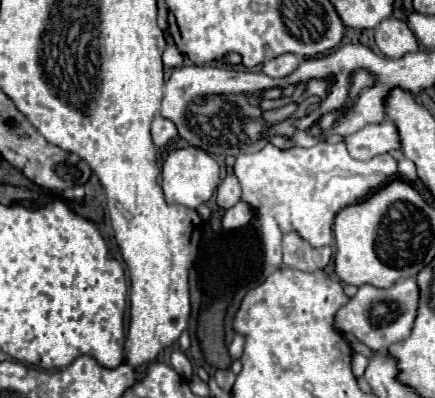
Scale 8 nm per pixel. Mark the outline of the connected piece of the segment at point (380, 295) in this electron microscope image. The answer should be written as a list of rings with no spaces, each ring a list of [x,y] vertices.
[[[402,279],[394,283],[390,289],[376,289],[372,285],[362,285],[358,293],[336,313],[336,327],[354,335],[372,351],[384,351],[392,343],[406,339],[412,331],[412,323],[416,319],[418,307],[418,285],[416,279]]]

